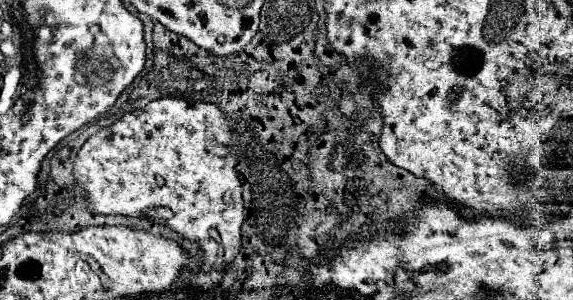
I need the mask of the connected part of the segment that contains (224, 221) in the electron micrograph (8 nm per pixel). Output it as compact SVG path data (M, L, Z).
M164 97L164 99L158 99L158 101L152 101L148 103L144 109L138 109L138 111L132 111L132 113L126 113L120 121L112 123L110 127L104 127L100 129L98 133L94 133L84 145L82 149L78 151L76 159L74 159L74 169L72 169L72 177L76 179L78 187L82 189L82 195L84 195L84 207L94 213L94 215L124 215L124 217L140 217L144 215L146 211L142 209L158 209L158 207L168 207L172 209L174 217L172 221L160 221L160 225L166 225L170 227L174 233L182 235L184 239L190 239L194 243L198 243L200 251L202 251L202 267L200 271L212 271L214 263L218 259L222 261L232 261L238 251L240 251L240 225L244 221L244 207L242 207L242 185L240 185L240 179L236 175L236 153L234 153L234 143L232 143L232 135L230 135L230 129L228 129L228 121L224 117L224 113L212 105L212 103L186 103L184 99L176 99L176 97Z

